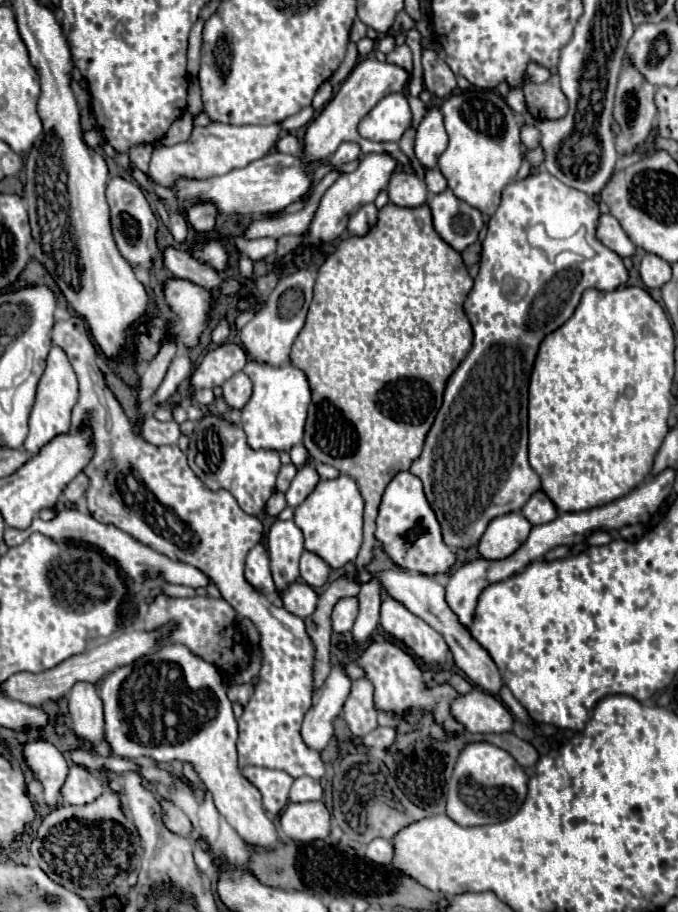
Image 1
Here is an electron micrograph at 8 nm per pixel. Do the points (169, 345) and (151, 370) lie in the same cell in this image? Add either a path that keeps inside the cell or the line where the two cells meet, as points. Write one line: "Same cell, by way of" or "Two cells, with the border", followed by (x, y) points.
Same cell, by way of (160, 359)

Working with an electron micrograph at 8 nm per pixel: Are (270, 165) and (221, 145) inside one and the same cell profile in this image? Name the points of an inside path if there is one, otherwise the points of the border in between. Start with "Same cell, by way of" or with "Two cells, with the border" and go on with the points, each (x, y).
Two cells, with the border (171, 188), (177, 178), (222, 176), (232, 171), (232, 169), (245, 167), (252, 163), (252, 161), (257, 161), (268, 155), (268, 153), (275, 151)

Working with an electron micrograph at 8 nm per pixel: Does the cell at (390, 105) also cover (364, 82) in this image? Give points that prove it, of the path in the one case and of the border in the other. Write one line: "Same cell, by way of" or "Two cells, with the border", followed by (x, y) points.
Two cells, with the border (398, 143), (370, 141), (358, 133), (358, 125), (380, 99), (383, 99), (390, 93), (406, 92)

